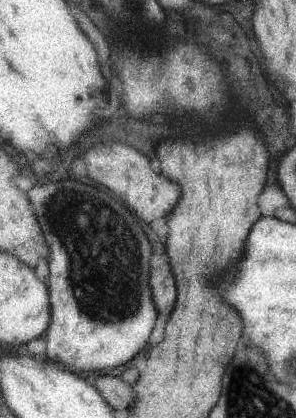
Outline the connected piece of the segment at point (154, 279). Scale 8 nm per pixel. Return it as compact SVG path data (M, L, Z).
M168 263L153 270L151 276L152 296L155 298L156 306L159 308L160 322L158 328L154 330L154 336L150 338L150 344L160 344L164 340L164 328L170 322L170 316L176 308L176 276Z

